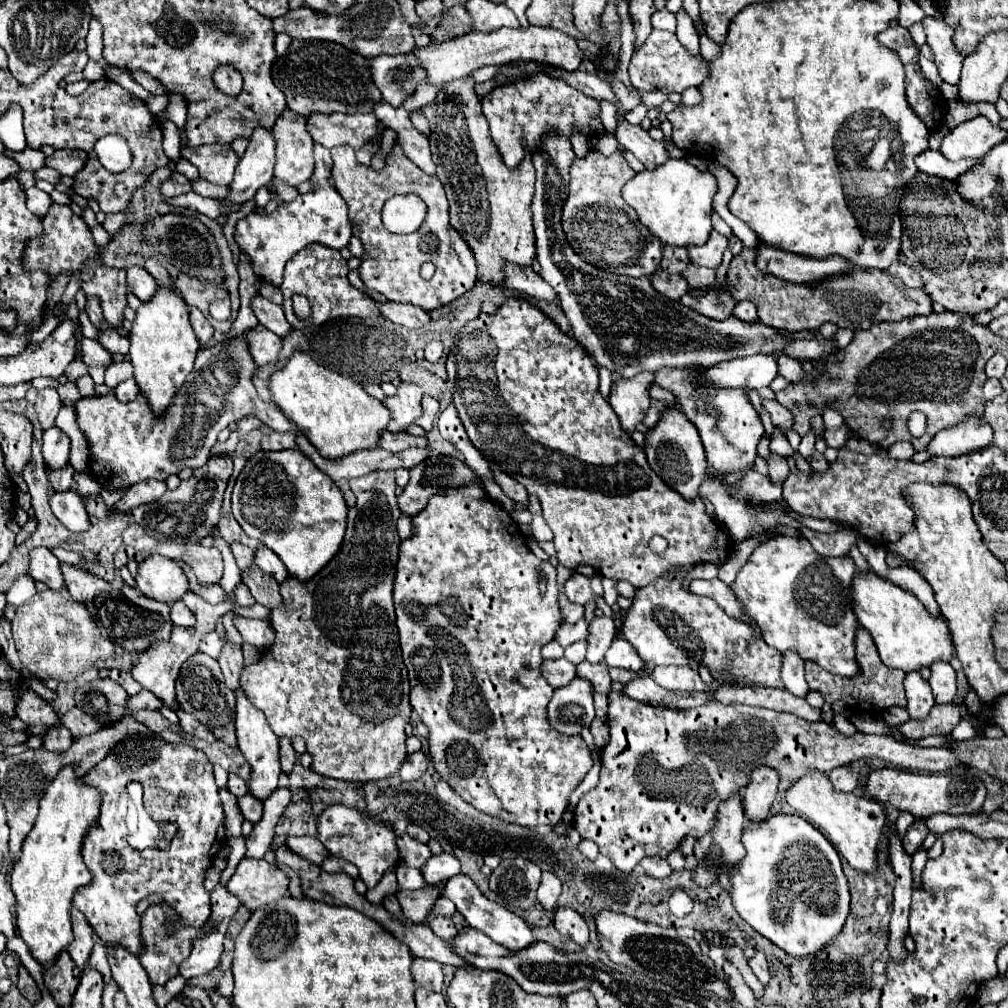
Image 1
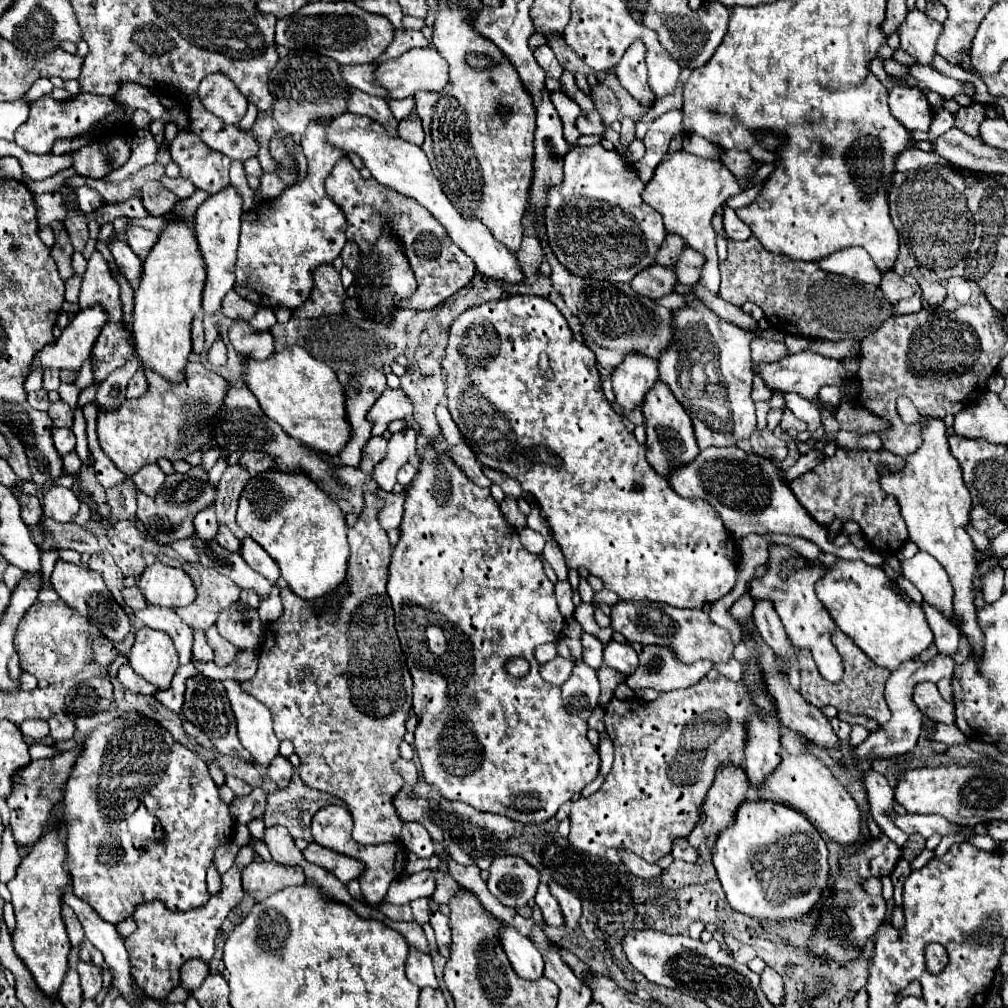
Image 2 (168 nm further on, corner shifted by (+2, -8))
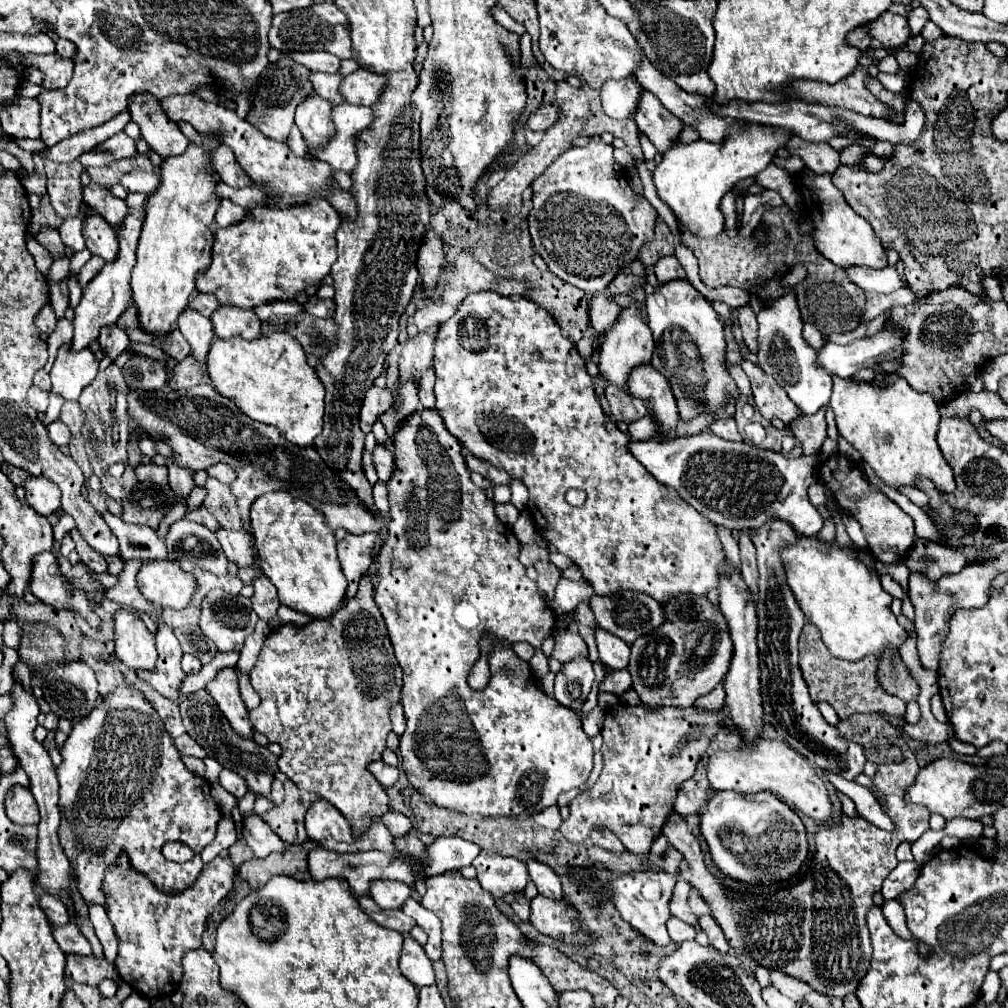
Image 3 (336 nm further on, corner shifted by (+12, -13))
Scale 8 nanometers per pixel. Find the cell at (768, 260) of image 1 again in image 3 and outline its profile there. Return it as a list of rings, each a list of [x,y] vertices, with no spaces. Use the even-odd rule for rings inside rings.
[[[886,266],[882,270],[874,270],[874,268],[848,268],[846,270],[850,280],[854,284],[858,284],[864,292],[882,292],[882,294],[890,294],[896,292],[900,288],[908,288],[908,282],[898,274],[898,270],[894,266]]]

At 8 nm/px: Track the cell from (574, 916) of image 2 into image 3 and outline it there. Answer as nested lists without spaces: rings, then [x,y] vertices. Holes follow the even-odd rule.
[[[528,858],[526,860],[528,866],[528,874],[532,878],[532,882],[538,886],[538,892],[542,896],[548,898],[562,898],[562,884],[560,884],[560,876],[544,862],[536,860],[536,858]]]

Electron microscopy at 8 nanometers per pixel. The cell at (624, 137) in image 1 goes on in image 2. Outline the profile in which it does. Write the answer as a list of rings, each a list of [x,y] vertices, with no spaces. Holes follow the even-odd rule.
[[[594,111],[588,117],[584,117],[584,115],[578,117],[578,129],[582,135],[604,135],[610,127],[602,121],[602,115],[598,111]]]

